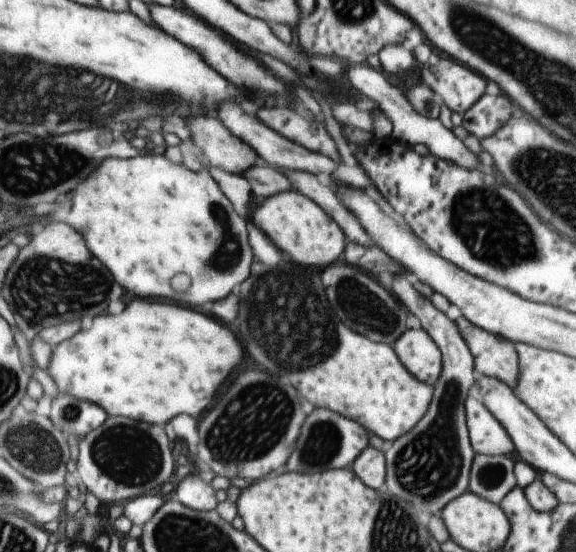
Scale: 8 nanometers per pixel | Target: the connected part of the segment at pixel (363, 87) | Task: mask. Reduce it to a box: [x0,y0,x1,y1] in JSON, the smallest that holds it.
[346,63,478,169]

